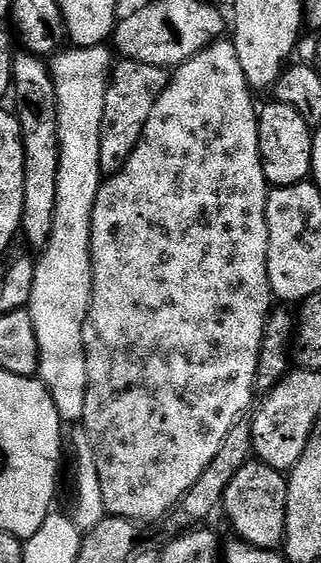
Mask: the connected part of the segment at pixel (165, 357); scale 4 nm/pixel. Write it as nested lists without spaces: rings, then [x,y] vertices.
[[[220,40],[211,46],[205,47],[197,56],[193,56],[187,62],[182,62],[170,75],[165,92],[153,104],[153,112],[149,112],[149,120],[145,120],[145,128],[139,137],[139,143],[133,148],[133,152],[124,160],[123,166],[112,173],[100,185],[97,192],[97,200],[93,204],[93,220],[91,221],[91,303],[85,316],[83,325],[83,343],[85,344],[85,360],[87,361],[87,391],[85,392],[85,412],[81,419],[81,433],[87,438],[89,448],[93,448],[93,460],[97,460],[97,476],[101,479],[101,496],[105,496],[105,508],[112,518],[131,518],[140,524],[166,519],[167,515],[183,501],[183,498],[201,480],[201,472],[213,464],[225,435],[229,428],[233,428],[233,420],[237,416],[247,414],[252,409],[251,397],[256,397],[255,377],[257,376],[257,356],[261,352],[261,340],[265,332],[267,316],[273,309],[273,295],[269,288],[269,268],[267,257],[269,256],[269,224],[267,223],[267,196],[269,183],[263,171],[261,148],[259,147],[259,115],[257,105],[253,99],[251,85],[247,83],[245,72],[241,68],[241,60],[237,56],[237,48],[234,41]]]

